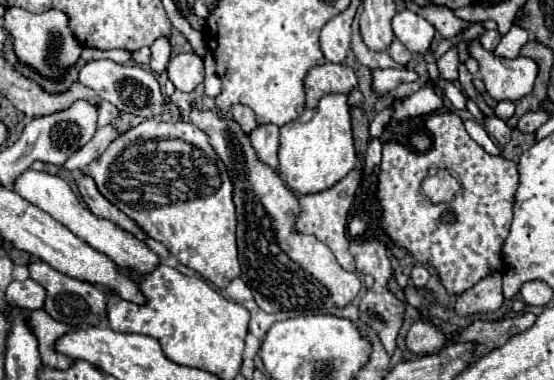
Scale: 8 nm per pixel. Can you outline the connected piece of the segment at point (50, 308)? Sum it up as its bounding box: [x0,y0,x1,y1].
[29,262,107,328]

